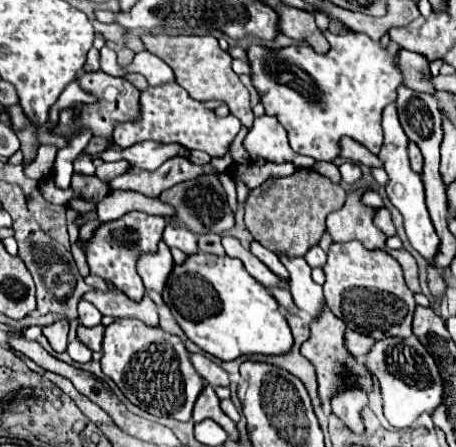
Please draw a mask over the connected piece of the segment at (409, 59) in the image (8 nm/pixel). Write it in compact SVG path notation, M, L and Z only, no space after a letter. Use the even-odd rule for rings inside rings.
M401 50L401 54L399 54L399 68L403 72L403 84L413 88L413 90L421 90L421 92L433 94L431 82L423 80L423 76L421 76L421 70L423 68L429 70L429 66L431 64L425 60L425 56L417 56L415 52Z

